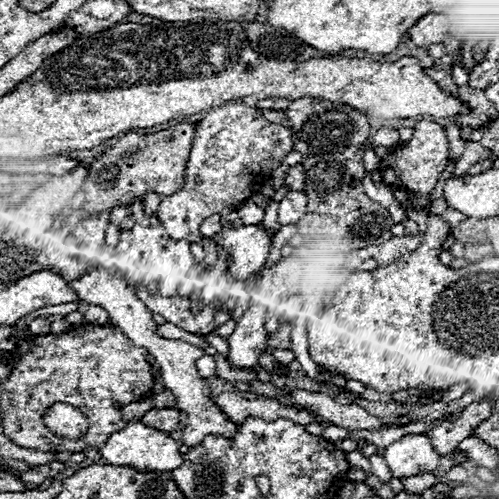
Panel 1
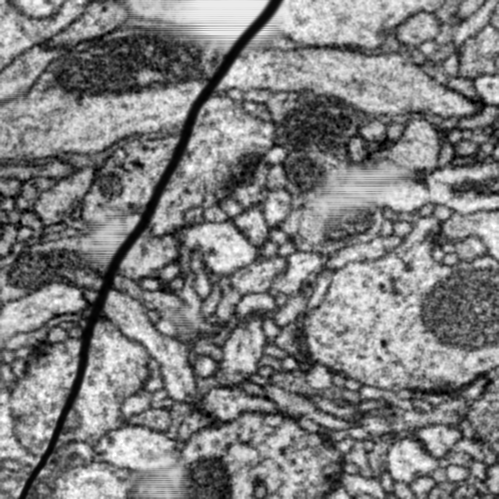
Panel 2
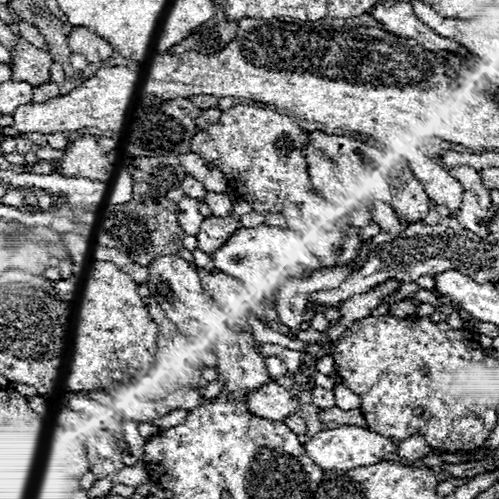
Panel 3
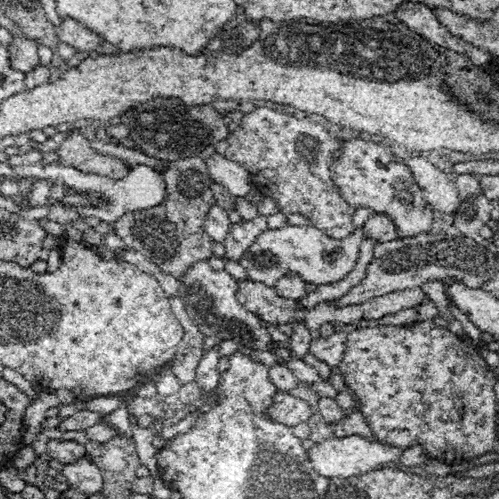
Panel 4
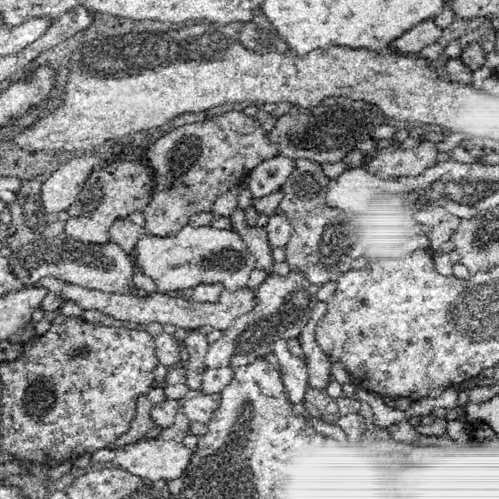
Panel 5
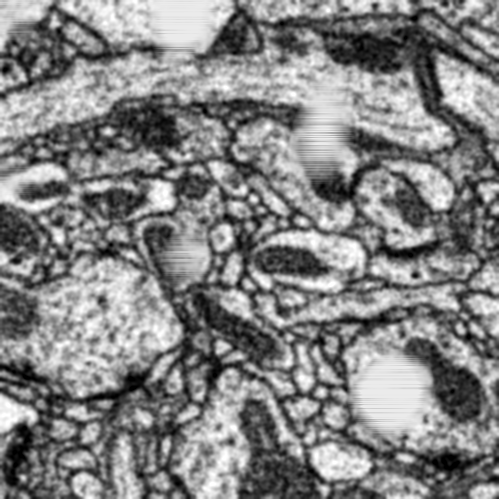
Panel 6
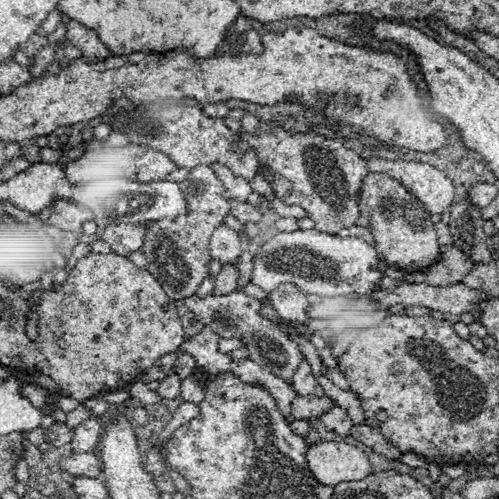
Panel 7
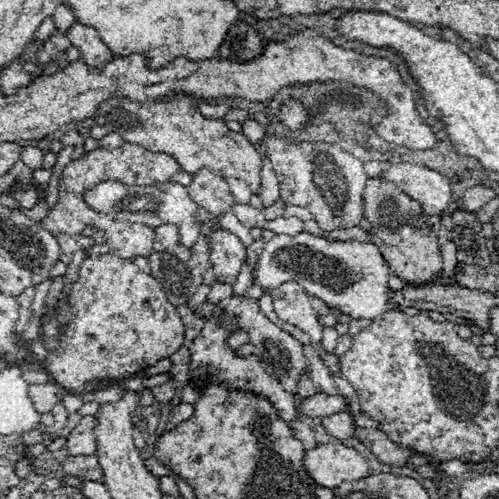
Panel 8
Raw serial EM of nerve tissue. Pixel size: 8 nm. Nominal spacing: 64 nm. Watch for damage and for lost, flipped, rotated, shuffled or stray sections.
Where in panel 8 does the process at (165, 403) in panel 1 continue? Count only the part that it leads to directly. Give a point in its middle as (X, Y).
(341, 426)

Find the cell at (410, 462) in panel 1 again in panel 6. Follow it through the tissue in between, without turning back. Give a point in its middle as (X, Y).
(87, 487)

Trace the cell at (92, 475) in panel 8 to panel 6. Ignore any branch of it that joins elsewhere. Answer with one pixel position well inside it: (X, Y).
(81, 459)

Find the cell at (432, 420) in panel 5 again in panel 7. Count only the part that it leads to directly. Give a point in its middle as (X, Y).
(59, 435)

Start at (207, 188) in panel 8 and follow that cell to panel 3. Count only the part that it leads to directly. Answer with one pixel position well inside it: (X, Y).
(147, 228)

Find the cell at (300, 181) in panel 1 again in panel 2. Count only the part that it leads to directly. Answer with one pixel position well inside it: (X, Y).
(275, 179)

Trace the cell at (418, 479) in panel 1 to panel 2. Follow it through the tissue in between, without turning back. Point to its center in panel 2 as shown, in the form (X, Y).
(420, 488)

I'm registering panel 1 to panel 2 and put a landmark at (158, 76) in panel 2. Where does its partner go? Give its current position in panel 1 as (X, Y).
(151, 72)

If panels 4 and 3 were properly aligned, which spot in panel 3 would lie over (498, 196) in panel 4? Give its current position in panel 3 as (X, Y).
(496, 189)

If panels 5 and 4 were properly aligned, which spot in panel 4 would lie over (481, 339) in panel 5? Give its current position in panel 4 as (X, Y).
(17, 339)

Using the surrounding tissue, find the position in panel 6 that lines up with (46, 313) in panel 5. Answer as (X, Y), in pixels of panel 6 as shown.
(452, 313)

